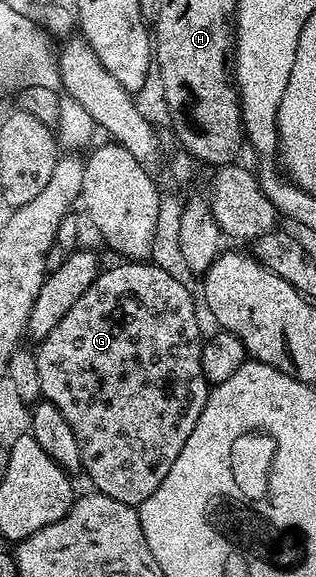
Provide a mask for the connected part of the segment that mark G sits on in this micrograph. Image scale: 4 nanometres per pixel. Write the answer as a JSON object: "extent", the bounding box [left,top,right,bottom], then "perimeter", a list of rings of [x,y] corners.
{"extent":[35,260,210,507],"perimeter":[[[125,260],[124,265],[116,265],[113,269],[97,272],[94,283],[90,283],[90,287],[86,287],[86,291],[78,299],[78,303],[74,303],[74,307],[70,307],[70,311],[66,311],[66,315],[62,315],[62,319],[58,319],[58,327],[54,327],[54,331],[50,331],[50,335],[46,335],[44,340],[39,342],[38,348],[35,350],[36,362],[38,363],[38,379],[40,380],[41,398],[50,403],[54,403],[54,407],[58,407],[58,411],[62,411],[66,423],[70,423],[70,431],[74,431],[74,439],[78,439],[78,451],[80,452],[80,464],[83,472],[88,472],[88,477],[93,481],[95,488],[99,492],[110,495],[110,499],[118,499],[118,503],[126,503],[133,507],[139,507],[144,504],[146,499],[150,499],[150,495],[154,495],[154,491],[158,491],[158,483],[162,483],[162,479],[166,479],[166,471],[170,471],[170,467],[174,467],[174,459],[178,459],[178,451],[182,451],[182,447],[186,447],[186,439],[190,439],[190,431],[194,431],[194,423],[198,423],[198,415],[202,415],[202,407],[206,407],[206,399],[210,392],[210,382],[206,379],[206,375],[202,375],[202,347],[204,341],[200,337],[200,321],[196,318],[196,301],[192,298],[192,293],[171,273],[168,269],[163,269],[160,265],[152,265],[148,261],[130,261]]]}

